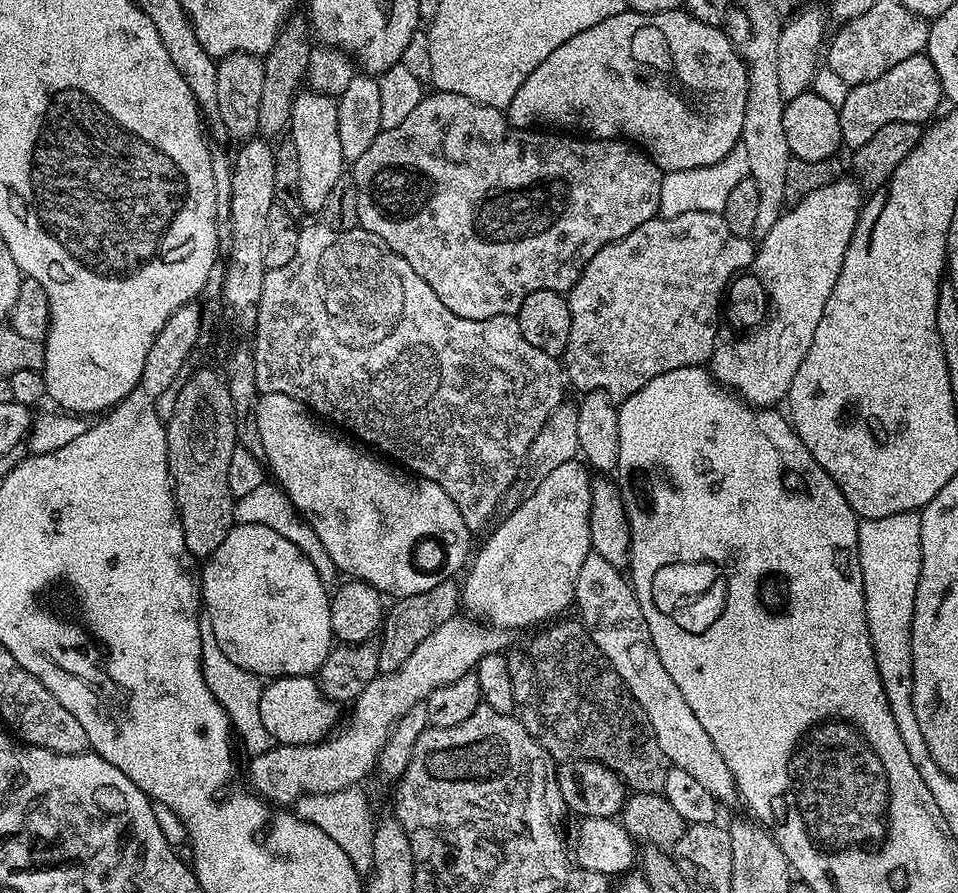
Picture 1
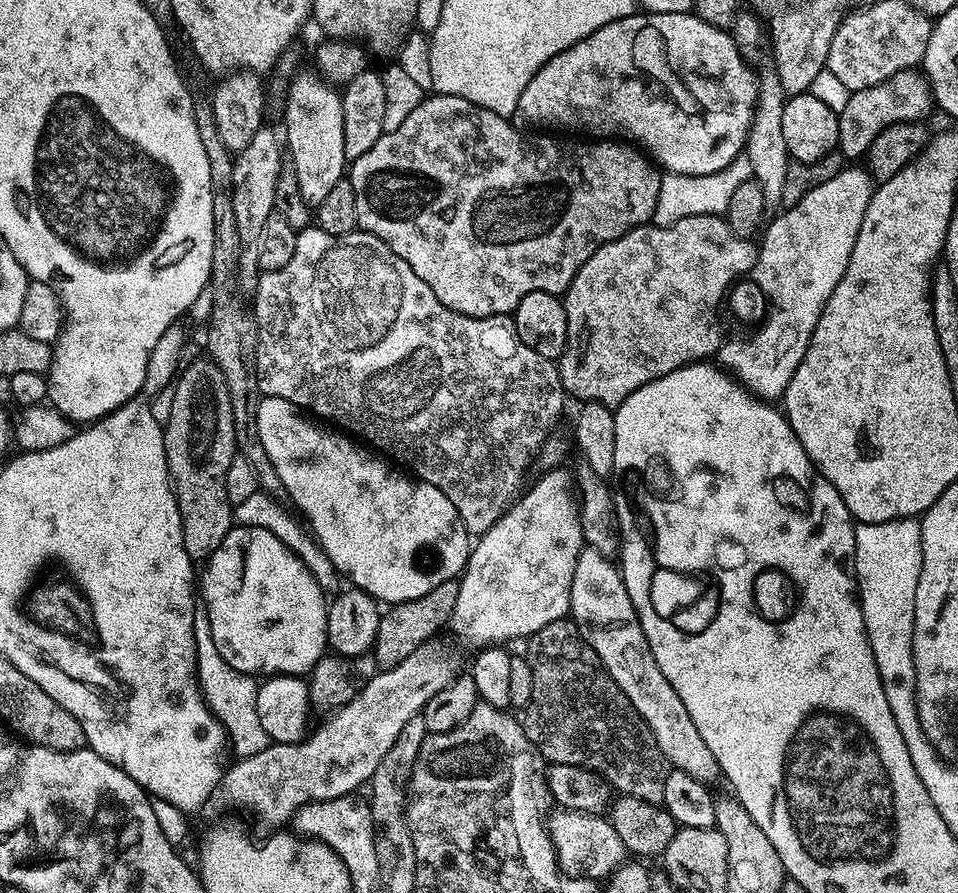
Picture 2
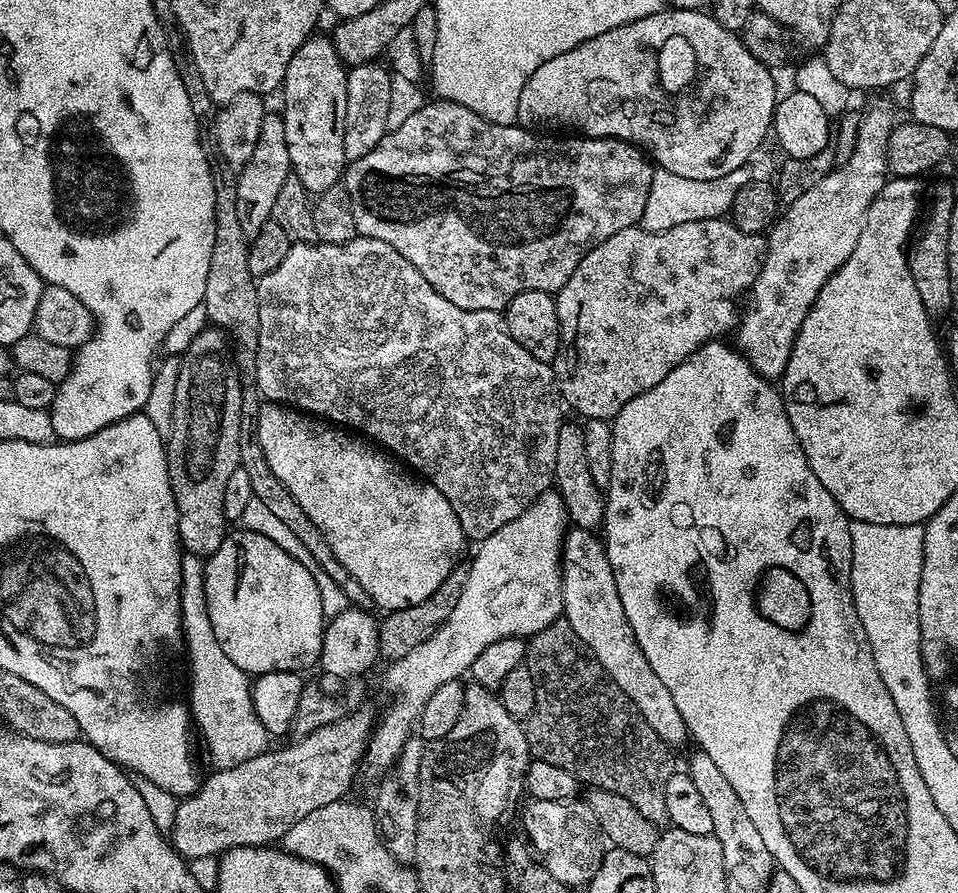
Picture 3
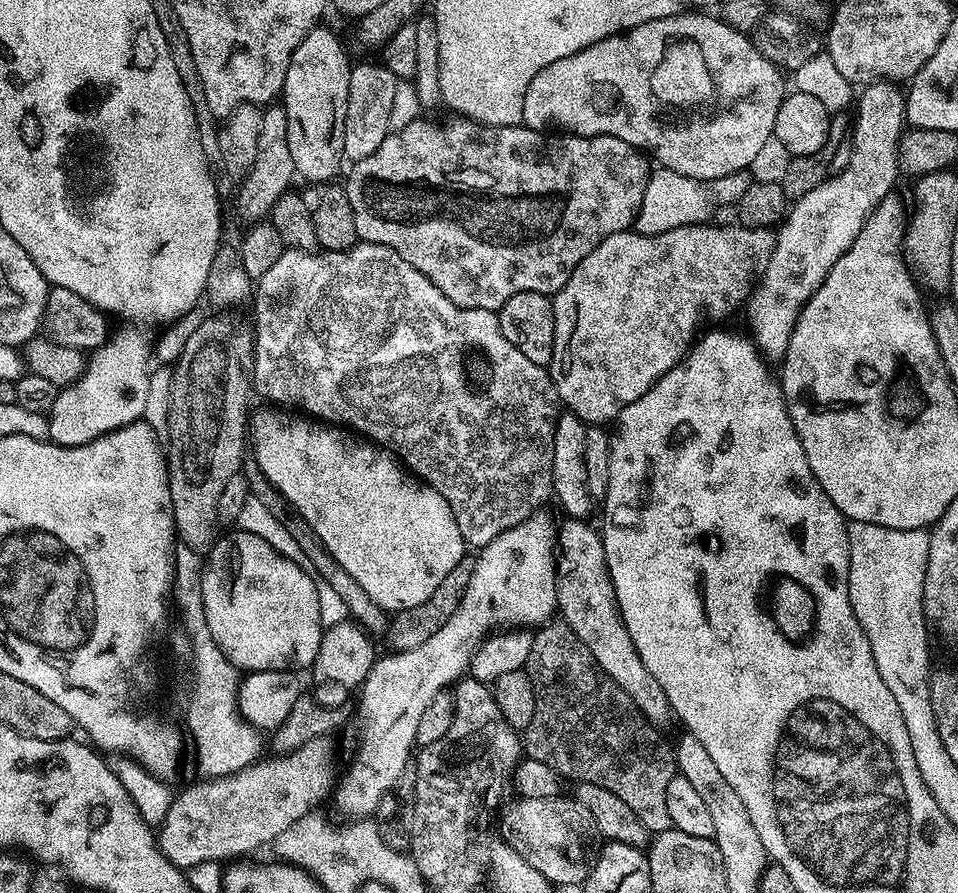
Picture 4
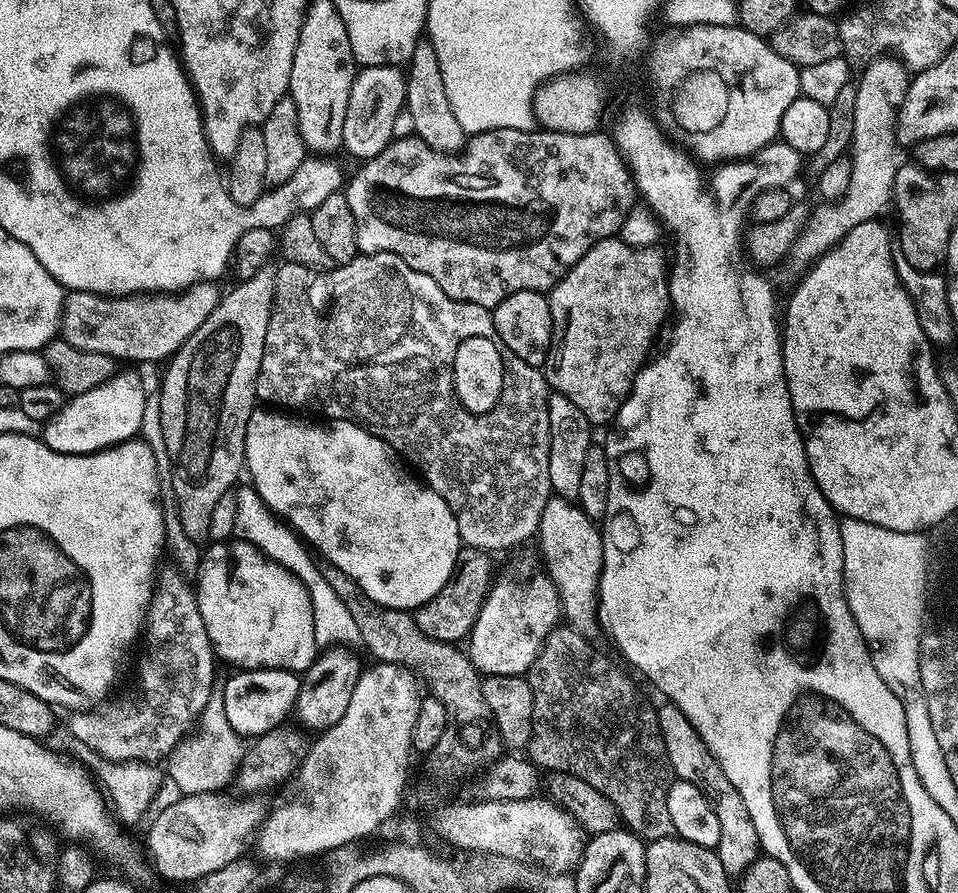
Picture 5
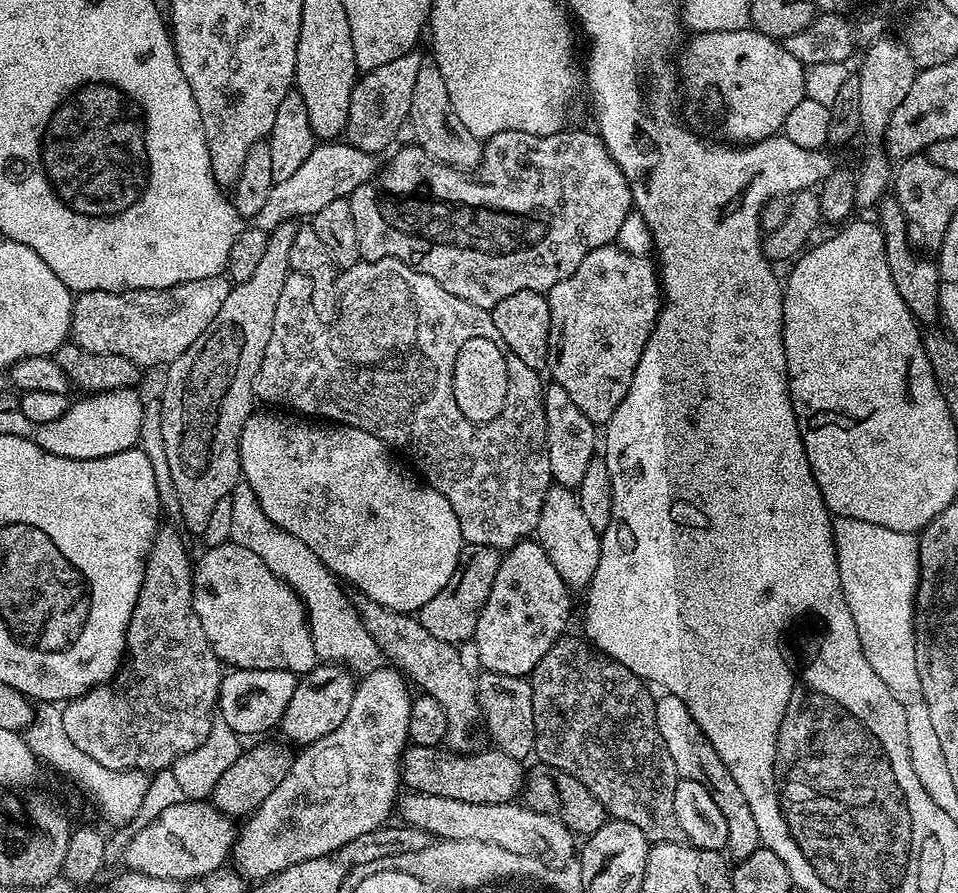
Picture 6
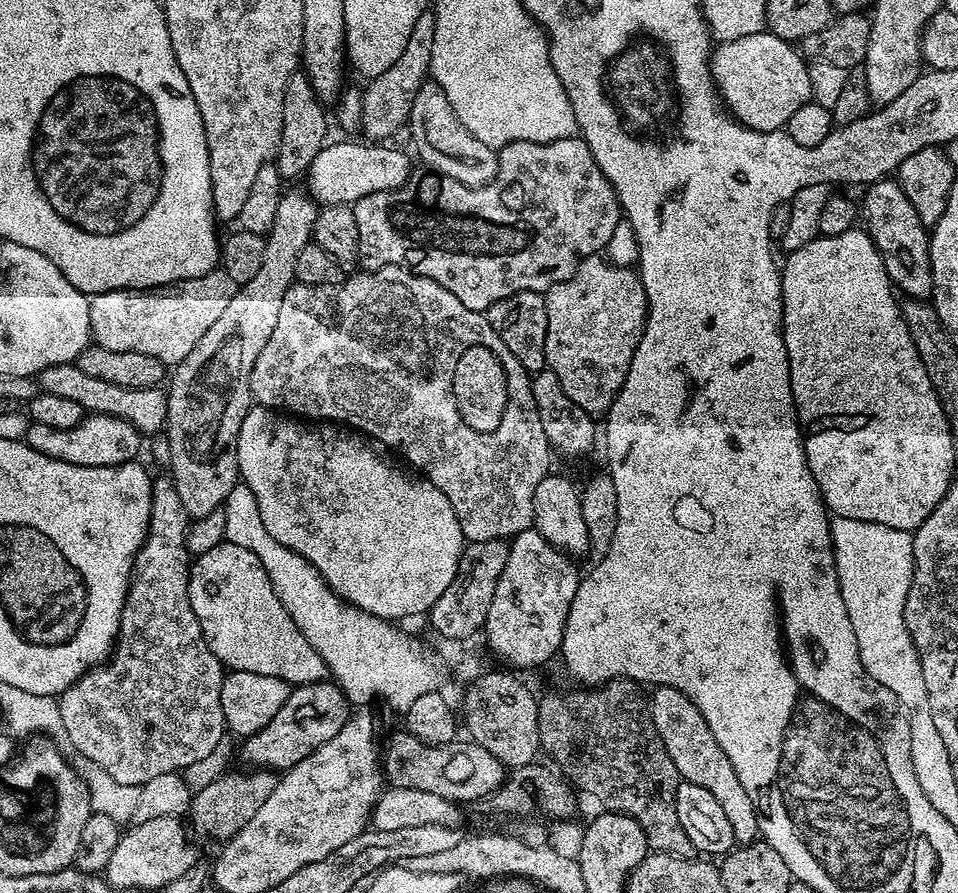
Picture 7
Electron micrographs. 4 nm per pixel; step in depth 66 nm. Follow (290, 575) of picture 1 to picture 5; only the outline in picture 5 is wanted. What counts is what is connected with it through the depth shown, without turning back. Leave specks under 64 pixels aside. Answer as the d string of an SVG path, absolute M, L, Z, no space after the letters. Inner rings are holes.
M239 538L231 542L212 542L208 546L194 579L194 591L213 653L223 663L225 660L226 663L233 664L233 669L236 670L281 668L297 674L307 672L316 661L318 645L314 638L312 599L304 583L277 560L271 560L266 554L262 554L262 550Z

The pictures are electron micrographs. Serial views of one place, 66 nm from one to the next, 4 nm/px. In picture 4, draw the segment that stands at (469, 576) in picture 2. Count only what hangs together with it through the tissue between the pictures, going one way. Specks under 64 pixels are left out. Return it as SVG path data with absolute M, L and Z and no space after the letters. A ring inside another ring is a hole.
M541 510L526 522L503 532L494 538L494 542L485 544L479 549L478 556L472 569L472 578L466 594L462 598L460 608L454 612L450 622L438 630L426 642L413 648L392 650L389 656L381 655L370 670L368 677L358 689L360 701L354 704L354 725L356 724L356 753L344 772L344 777L337 779L334 784L334 798L336 808L345 812L348 818L368 818L380 808L384 799L389 799L390 793L401 780L405 779L410 761L416 748L416 735L418 734L418 721L430 702L434 702L436 695L445 691L449 686L455 685L469 671L472 656L480 641L485 639L489 630L495 629L499 620L505 620L505 625L512 626L515 620L521 620L521 625L543 625L553 619L556 607L556 547L554 523L547 516L547 511Z

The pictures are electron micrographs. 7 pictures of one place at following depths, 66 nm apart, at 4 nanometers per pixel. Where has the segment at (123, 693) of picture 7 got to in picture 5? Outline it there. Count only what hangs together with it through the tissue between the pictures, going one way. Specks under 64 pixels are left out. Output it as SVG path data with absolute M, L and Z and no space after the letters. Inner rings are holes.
M179 574L172 576L161 575L158 580L158 587L152 593L152 603L148 606L148 614L146 617L146 627L142 632L142 644L144 640L144 657L140 660L140 701L137 702L136 708L132 708L129 712L116 712L113 716L98 716L89 710L80 710L75 713L76 716L69 722L68 728L72 731L72 736L80 744L85 744L92 752L97 752L100 756L105 756L105 761L120 761L120 760L142 760L151 762L160 762L169 757L174 751L175 746L184 737L197 726L197 720L203 712L208 700L210 700L214 691L212 683L216 680L216 664L218 665L217 657L212 651L212 643L206 634L206 626L202 622L202 614L198 610L198 602L196 601L196 593L190 587L189 581L185 580Z

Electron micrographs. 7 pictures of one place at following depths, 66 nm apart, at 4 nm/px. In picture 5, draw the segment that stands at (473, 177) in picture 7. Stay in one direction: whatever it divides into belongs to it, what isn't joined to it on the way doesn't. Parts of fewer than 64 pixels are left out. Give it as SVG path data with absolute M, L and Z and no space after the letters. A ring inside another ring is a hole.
M426 38L419 40L414 48L414 54L406 68L405 84L407 86L405 109L412 114L415 135L420 136L427 145L441 152L450 154L459 151L466 142L466 134L458 125L450 102L447 101L442 71L438 65L438 56L434 51L433 44Z

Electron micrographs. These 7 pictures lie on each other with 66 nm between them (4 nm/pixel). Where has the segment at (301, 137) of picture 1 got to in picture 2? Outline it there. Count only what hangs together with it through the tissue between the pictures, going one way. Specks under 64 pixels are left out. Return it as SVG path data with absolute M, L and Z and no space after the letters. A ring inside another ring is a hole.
M311 71L298 73L288 88L282 132L286 137L290 164L297 171L302 198L308 205L315 206L322 202L322 198L326 198L326 194L339 180L345 179L346 161L342 138L341 93L319 71Z

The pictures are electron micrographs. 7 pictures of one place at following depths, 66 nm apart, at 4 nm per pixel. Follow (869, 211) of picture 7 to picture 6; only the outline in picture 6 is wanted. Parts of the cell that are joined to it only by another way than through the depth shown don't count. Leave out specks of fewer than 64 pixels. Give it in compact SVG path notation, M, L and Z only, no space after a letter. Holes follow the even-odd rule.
M888 194L875 205L875 223L880 225L884 235L886 262L890 266L890 278L894 278L894 286L898 286L898 294L902 294L902 302L911 310L921 325L927 326L941 319L940 314L940 269L931 259L918 254L908 240L908 223L902 214L902 206L898 206L895 195Z

